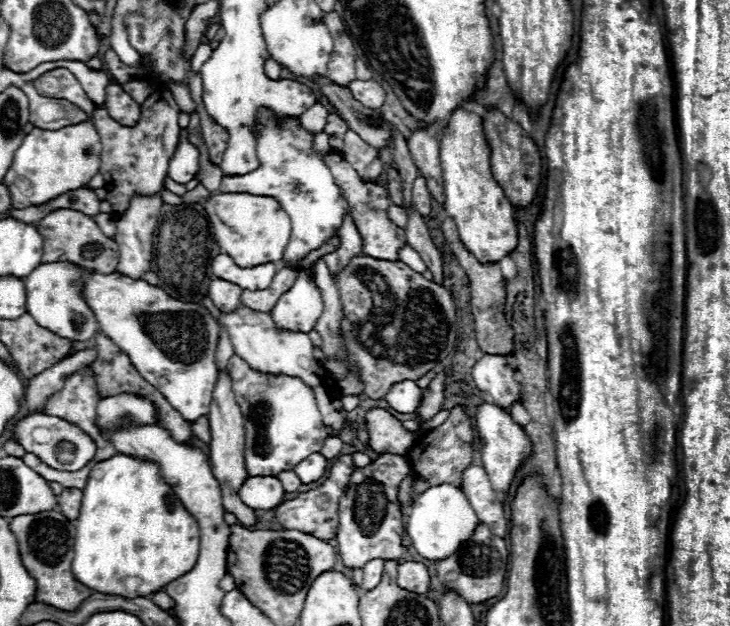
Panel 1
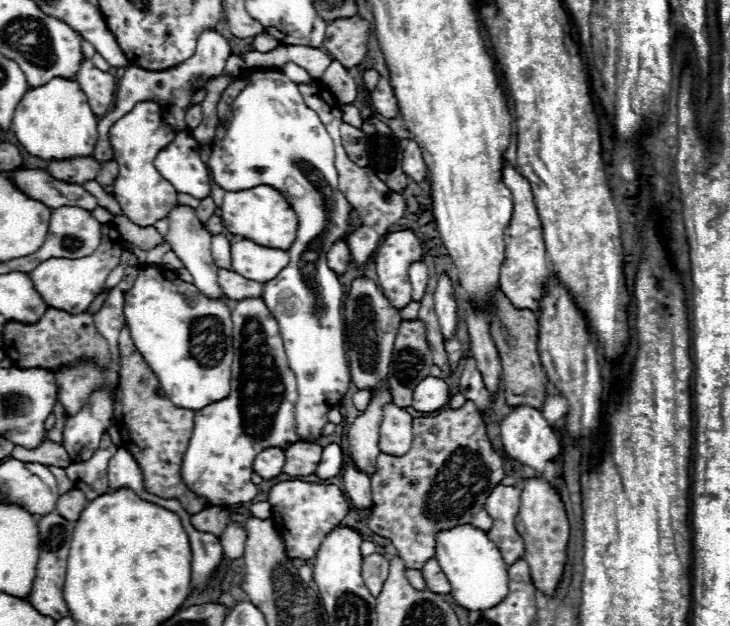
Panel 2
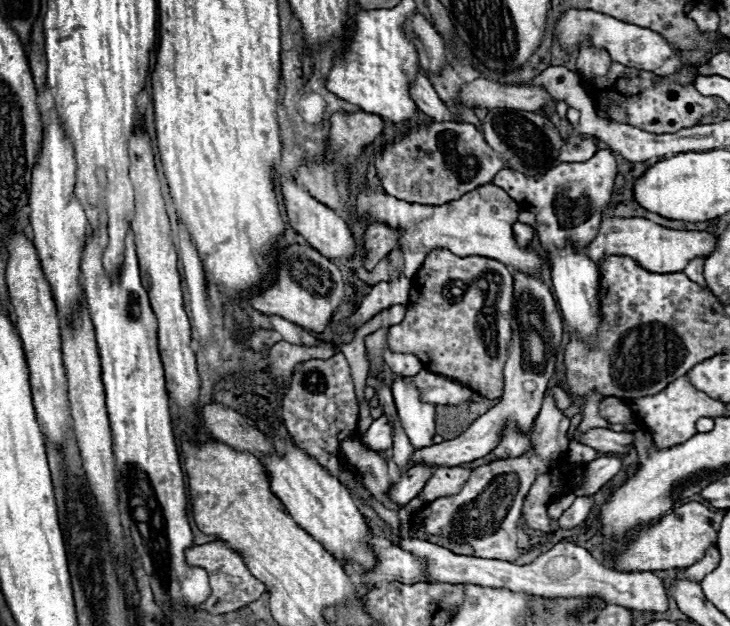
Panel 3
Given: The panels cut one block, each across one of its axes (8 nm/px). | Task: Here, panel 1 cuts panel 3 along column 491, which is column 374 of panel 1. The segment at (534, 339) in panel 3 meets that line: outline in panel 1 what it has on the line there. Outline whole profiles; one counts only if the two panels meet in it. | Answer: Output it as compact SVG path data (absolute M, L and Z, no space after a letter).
M374 408L366 414L368 446L378 454L398 454L406 456L412 448L412 432L404 430L400 420L382 408Z

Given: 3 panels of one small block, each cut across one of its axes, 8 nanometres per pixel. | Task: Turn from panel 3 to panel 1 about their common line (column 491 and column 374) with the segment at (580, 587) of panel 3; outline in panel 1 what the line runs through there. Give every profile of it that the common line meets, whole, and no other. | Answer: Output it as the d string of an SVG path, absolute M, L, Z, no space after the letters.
M374 559L367 562L363 567L363 579L362 588L364 590L372 590L374 586L378 586L380 578L384 574L384 560Z

